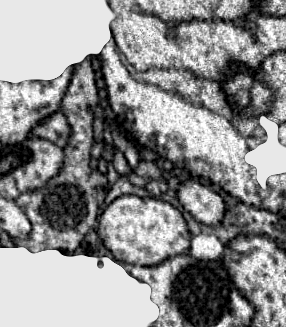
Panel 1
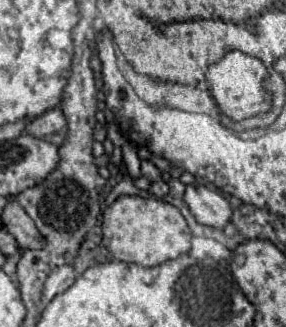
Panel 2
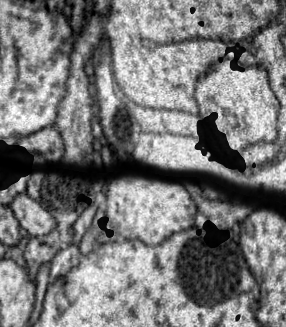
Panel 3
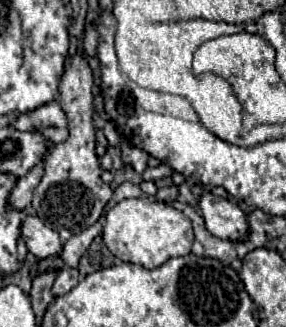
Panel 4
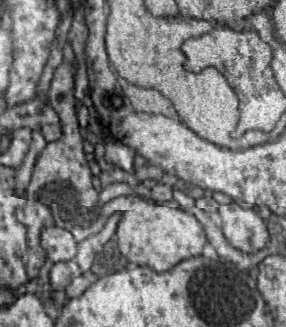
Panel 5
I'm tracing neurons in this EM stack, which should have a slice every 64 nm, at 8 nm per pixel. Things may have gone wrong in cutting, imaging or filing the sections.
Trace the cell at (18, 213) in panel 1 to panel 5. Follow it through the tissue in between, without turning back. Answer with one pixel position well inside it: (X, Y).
(61, 246)

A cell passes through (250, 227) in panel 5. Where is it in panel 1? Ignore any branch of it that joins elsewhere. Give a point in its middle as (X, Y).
(201, 201)

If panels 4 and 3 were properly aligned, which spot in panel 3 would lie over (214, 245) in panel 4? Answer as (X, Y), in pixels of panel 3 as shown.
(218, 215)

